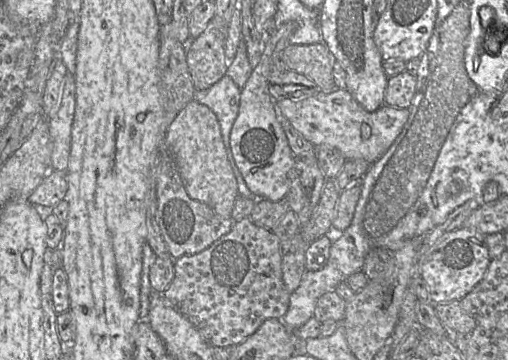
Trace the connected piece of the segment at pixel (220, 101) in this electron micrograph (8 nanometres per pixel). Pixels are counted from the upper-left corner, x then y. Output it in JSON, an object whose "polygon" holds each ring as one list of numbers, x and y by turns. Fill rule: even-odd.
{"polygon":[[225,75,221,80,206,90,194,93,193,101,207,106,217,117,228,162,235,176,240,196,258,200,247,188,243,177,238,170,230,149,230,134,238,115,241,89,234,81]]}

